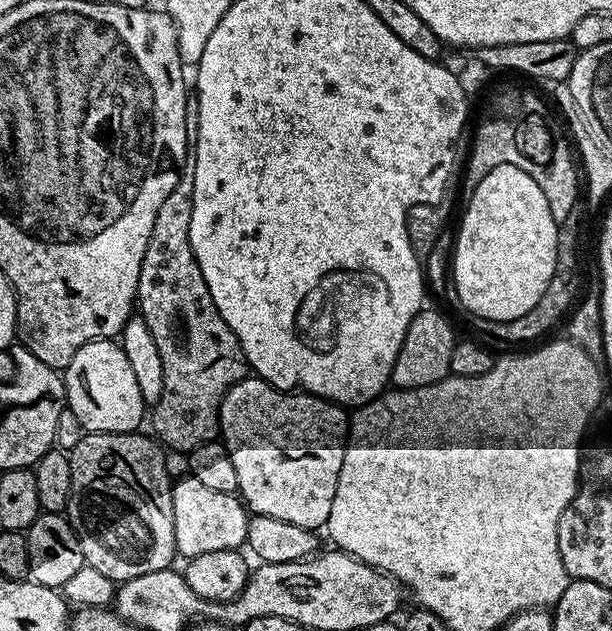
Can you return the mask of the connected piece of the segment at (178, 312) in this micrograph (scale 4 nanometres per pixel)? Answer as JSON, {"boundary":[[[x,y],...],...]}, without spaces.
{"boundary":[[[185,166],[180,170],[180,181],[166,197],[166,202],[154,217],[154,230],[150,230],[150,242],[146,242],[146,254],[142,258],[142,270],[136,287],[136,304],[138,314],[150,326],[150,334],[154,334],[154,343],[158,346],[158,355],[162,358],[162,374],[164,389],[162,398],[151,409],[150,424],[155,439],[165,449],[173,448],[176,452],[187,454],[198,446],[213,443],[220,430],[220,404],[224,396],[239,380],[249,375],[250,365],[244,356],[242,346],[226,326],[222,314],[218,314],[218,306],[214,306],[214,298],[210,298],[210,290],[206,286],[206,278],[202,278],[202,270],[194,258],[194,250],[190,246],[190,214],[194,214],[194,170]]]}

